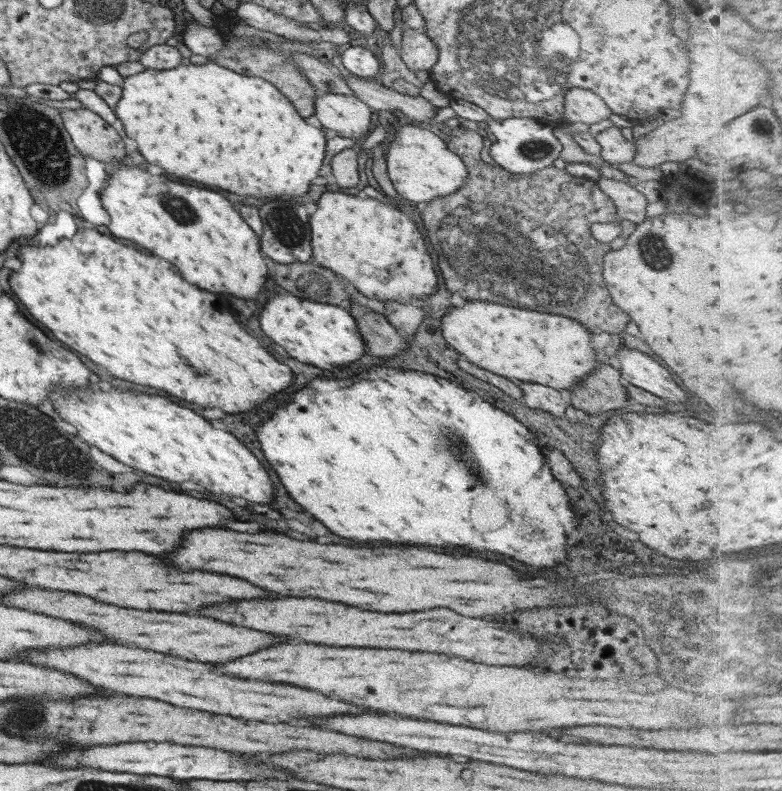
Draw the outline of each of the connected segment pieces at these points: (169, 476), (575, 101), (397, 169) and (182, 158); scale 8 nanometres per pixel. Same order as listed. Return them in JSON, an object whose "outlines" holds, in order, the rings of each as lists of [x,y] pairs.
{"outlines":[[[[90,390],[54,394],[49,400],[68,424],[75,426],[88,446],[96,446],[146,474],[170,482],[194,482],[214,494],[246,498],[256,504],[274,500],[274,484],[260,460],[232,434],[216,430],[196,412],[166,398],[136,392]]],[[[571,88],[566,91],[564,99],[564,122],[578,123],[590,126],[607,120],[612,109],[602,100],[602,97],[593,90]]],[[[411,125],[402,126],[400,128],[391,128],[391,142],[388,143],[386,151],[388,151],[387,172],[390,180],[398,194],[417,204],[428,204],[437,198],[449,196],[460,190],[467,182],[469,172],[464,161],[447,147],[447,142],[436,135],[434,132]]],[[[208,60],[204,64],[180,64],[170,70],[154,70],[146,68],[144,71],[132,76],[127,76],[122,82],[123,93],[117,102],[115,110],[116,117],[126,131],[126,134],[136,142],[136,148],[144,156],[148,164],[156,164],[164,168],[164,172],[174,172],[170,176],[176,178],[188,178],[206,186],[222,188],[226,192],[238,194],[238,196],[254,196],[254,198],[276,198],[276,196],[304,196],[310,190],[310,182],[316,178],[323,168],[325,152],[327,151],[327,141],[324,132],[316,126],[310,126],[305,119],[296,114],[292,108],[293,104],[287,96],[278,90],[268,80],[262,80],[259,76],[248,76],[234,72],[232,69],[218,65],[216,62]]]]}

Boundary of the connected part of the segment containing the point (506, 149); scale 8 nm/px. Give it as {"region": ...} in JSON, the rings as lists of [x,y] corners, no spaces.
{"region":[[[451,99],[450,105],[457,115],[463,119],[475,121],[483,125],[496,137],[490,146],[489,154],[497,162],[512,174],[527,174],[536,172],[552,165],[554,160],[561,155],[562,143],[554,136],[553,126],[532,118],[514,118],[498,121],[492,119],[479,106],[462,99]]]}

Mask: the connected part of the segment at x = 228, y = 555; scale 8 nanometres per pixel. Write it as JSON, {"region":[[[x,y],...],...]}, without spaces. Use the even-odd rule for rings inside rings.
{"region":[[[200,528],[186,532],[180,548],[164,554],[164,560],[182,572],[204,570],[228,574],[282,596],[322,598],[378,612],[412,612],[446,606],[464,616],[486,618],[526,608],[564,606],[576,602],[574,592],[566,590],[563,582],[548,582],[542,589],[529,588],[526,578],[522,580],[522,576],[500,562],[470,556],[452,558],[420,548],[348,548],[338,544],[300,542],[282,534],[264,532],[242,534],[234,530]]]}

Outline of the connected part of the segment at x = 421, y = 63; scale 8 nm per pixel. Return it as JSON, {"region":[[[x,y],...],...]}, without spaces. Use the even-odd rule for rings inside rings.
{"region":[[[406,28],[402,31],[400,57],[412,71],[427,70],[430,72],[437,61],[438,48],[425,32]]]}

